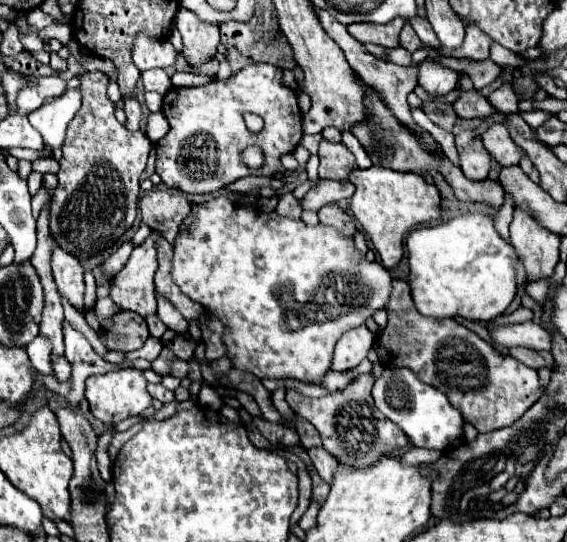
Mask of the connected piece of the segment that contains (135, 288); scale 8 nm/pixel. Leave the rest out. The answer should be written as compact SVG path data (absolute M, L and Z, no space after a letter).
M152 231L150 237L138 245L128 263L114 277L112 299L124 309L136 311L142 317L156 313L156 295L154 295L154 273L158 269L158 251L156 243L164 235Z

